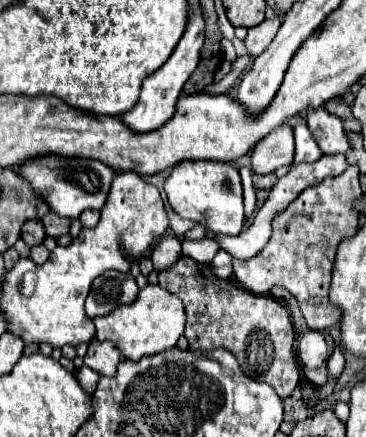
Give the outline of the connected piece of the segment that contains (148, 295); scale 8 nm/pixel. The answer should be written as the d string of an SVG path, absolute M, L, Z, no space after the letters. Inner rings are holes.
M147 284L143 290L139 290L135 302L119 306L109 316L93 318L93 322L97 328L97 338L101 342L111 340L119 348L123 358L141 360L143 356L165 352L177 344L185 328L185 310L183 310L183 302L175 294L163 290L161 286Z

